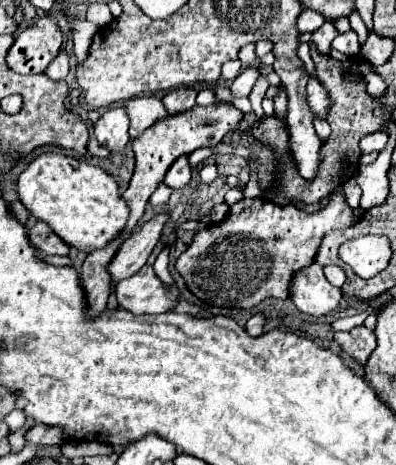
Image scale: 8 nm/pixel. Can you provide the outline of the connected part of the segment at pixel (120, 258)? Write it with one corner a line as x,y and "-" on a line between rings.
156,213
148,223
144,223
138,231
134,231
122,243
118,253
114,255
112,263
108,265
108,271
112,275
111,294
106,306
109,311
118,308
115,295
116,283
124,277
134,275
148,261
148,255
152,253
154,245
158,243
158,239
162,235
162,229
164,229
168,219
170,219
170,213

